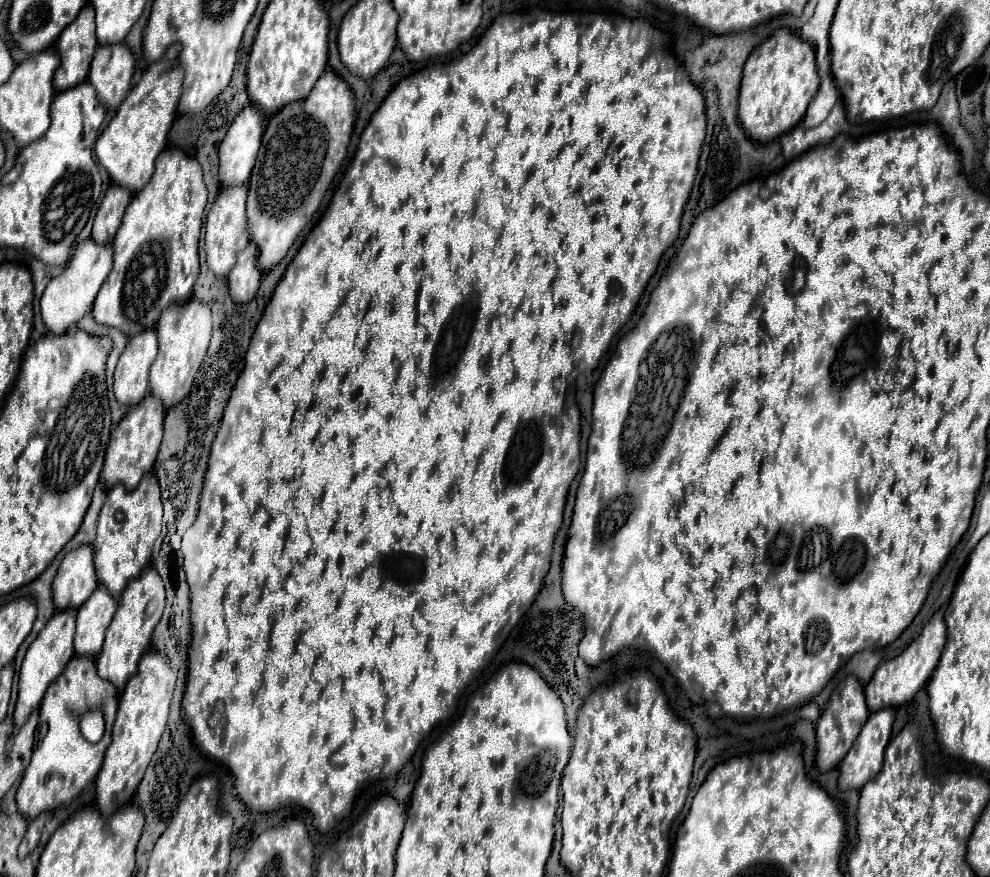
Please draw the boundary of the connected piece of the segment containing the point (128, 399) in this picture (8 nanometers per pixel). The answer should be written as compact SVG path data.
M156 329L132 337L122 351L114 373L114 395L122 405L136 405L148 391L148 371L156 359Z

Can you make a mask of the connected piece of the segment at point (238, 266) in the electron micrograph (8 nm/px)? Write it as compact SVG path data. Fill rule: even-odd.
M250 241L248 247L236 255L236 263L228 275L230 295L240 305L252 301L260 287L262 269L258 267L258 255L260 255L258 245Z

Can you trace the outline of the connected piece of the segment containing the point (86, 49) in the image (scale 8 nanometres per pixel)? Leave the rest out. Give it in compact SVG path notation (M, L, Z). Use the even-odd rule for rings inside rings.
M86 5L76 21L64 29L58 39L56 51L60 53L60 73L56 73L56 89L64 91L88 77L88 65L92 53L96 51L96 27L94 27L94 7Z

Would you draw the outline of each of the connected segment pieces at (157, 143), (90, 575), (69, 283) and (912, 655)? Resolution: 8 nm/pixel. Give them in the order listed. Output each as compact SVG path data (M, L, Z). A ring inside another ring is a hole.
M172 45L162 59L148 65L146 73L142 75L140 83L130 91L124 103L118 107L114 119L102 131L96 141L94 153L100 165L108 171L110 179L116 185L124 185L134 193L140 191L154 173L154 161L160 151L166 147L168 131L178 115L178 101L182 93L182 79L184 69L178 65L180 45Z
M82 545L64 557L52 583L54 601L58 609L78 609L98 587L92 559L94 551L90 545Z
M86 239L74 247L72 257L68 259L64 271L48 283L48 287L42 295L42 301L40 301L42 319L44 319L44 325L48 327L48 331L52 331L54 335L60 335L68 327L76 325L84 317L84 313L92 309L94 299L96 299L104 279L112 271L112 259L114 259L112 245L98 245L92 239Z
M936 611L932 615L932 619L926 623L926 627L922 629L922 633L918 635L918 639L914 639L898 657L878 665L872 681L864 689L868 709L876 711L876 709L882 709L882 707L898 707L902 703L908 703L924 687L924 683L930 679L932 671L938 665L938 659L942 655L944 645L946 645L944 611Z

